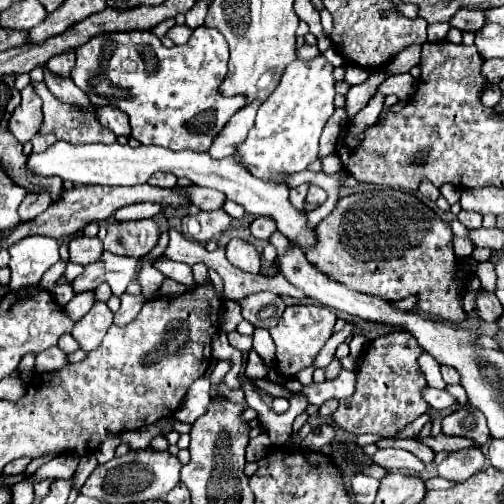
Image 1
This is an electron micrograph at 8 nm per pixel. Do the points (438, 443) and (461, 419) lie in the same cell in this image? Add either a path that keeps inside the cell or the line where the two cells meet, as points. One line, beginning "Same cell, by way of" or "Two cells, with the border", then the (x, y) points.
Two cells, with the border (442, 433), (450, 436), (469, 438), (469, 441), (474, 441), (477, 445)

